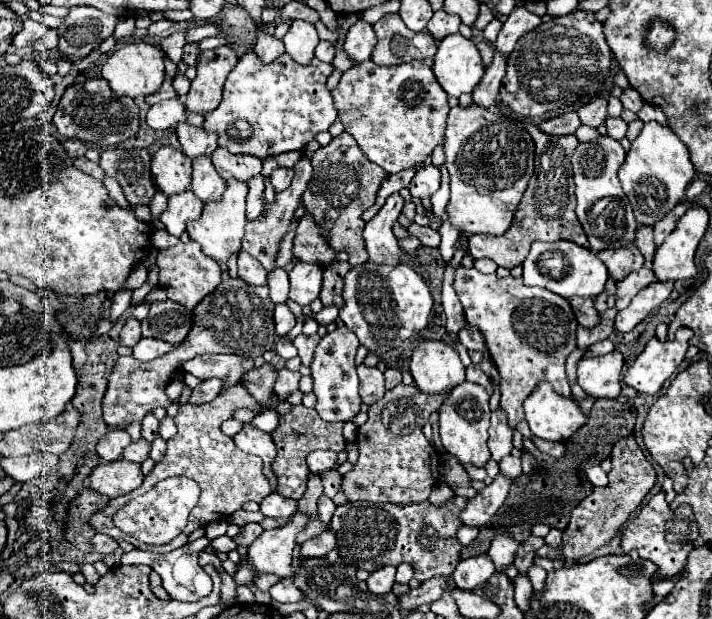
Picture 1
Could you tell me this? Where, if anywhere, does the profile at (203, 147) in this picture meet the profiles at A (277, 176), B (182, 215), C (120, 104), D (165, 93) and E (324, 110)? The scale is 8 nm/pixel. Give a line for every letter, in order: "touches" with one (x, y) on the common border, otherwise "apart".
A: apart
B: apart
C: apart
D: apart
E: touches (212, 131)

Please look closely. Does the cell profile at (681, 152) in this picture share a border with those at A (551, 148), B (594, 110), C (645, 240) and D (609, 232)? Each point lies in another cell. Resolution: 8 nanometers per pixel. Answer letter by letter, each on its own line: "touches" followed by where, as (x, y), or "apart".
A: apart
B: apart
C: touches (645, 225)
D: touches (624, 192)

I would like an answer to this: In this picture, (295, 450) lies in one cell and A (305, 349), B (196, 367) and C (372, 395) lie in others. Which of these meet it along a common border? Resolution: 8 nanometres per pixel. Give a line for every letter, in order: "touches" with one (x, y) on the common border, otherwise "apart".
A: apart
B: apart
C: apart

